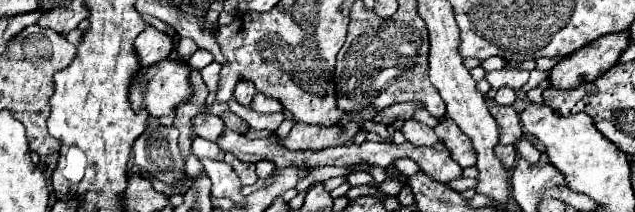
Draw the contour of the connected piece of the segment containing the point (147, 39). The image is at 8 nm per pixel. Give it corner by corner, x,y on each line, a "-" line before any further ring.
148,26
136,38
136,54
140,56
140,62
144,68
168,58
172,48
174,48
172,36
168,36
166,32
158,32
152,26

